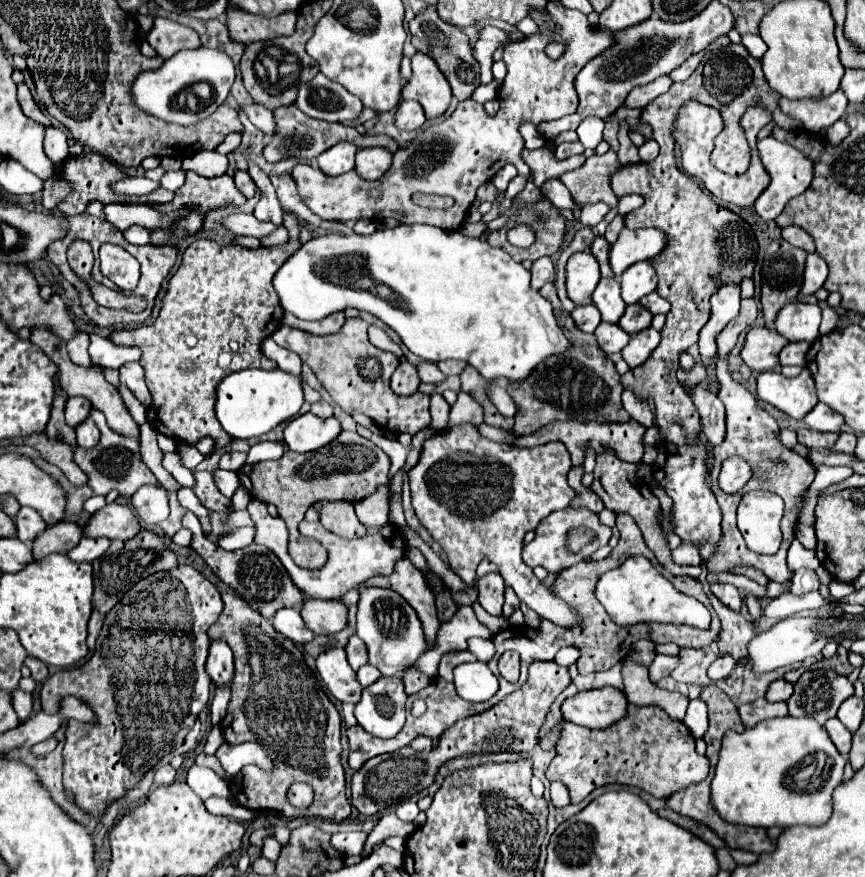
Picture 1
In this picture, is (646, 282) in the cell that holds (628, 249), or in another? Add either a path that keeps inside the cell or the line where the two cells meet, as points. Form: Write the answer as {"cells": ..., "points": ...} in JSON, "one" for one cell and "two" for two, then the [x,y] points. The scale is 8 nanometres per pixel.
{"cells":"two","points":[[619,279],[619,277],[630,266],[632,266],[632,264],[635,264],[636,262],[646,261],[649,259],[652,260]]}

